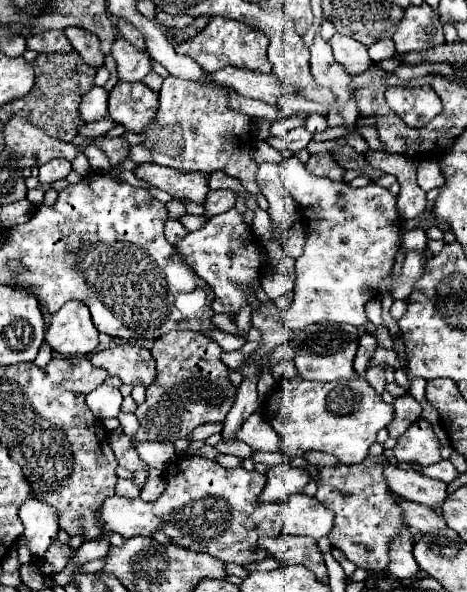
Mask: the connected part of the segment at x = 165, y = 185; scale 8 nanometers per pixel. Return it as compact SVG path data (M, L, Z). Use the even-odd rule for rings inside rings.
M140 164L134 174L148 184L166 190L172 198L182 202L198 202L204 204L210 192L208 174L202 172L178 172L158 164Z

